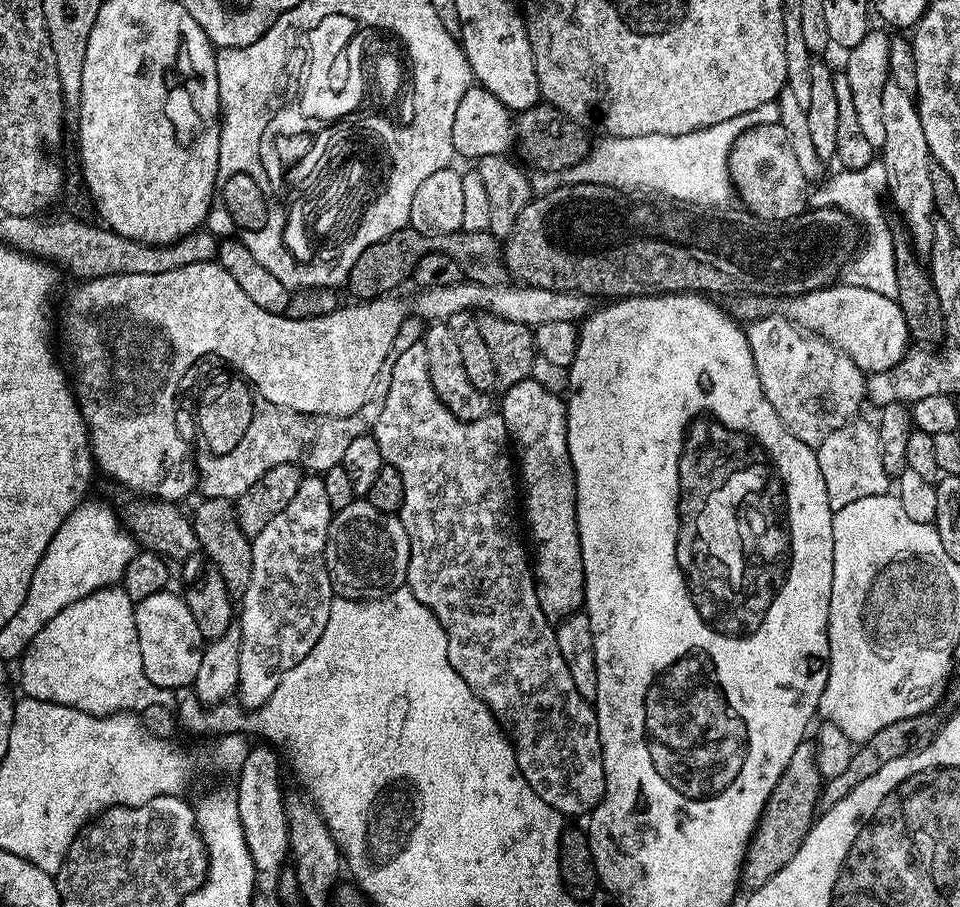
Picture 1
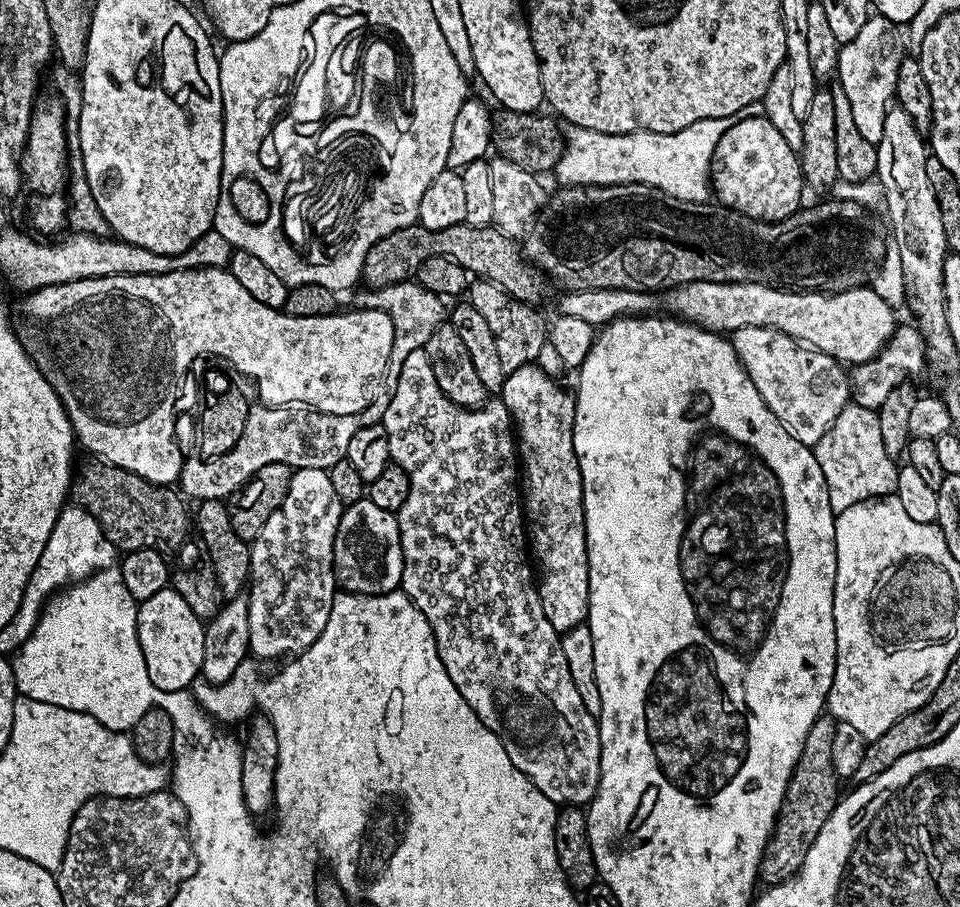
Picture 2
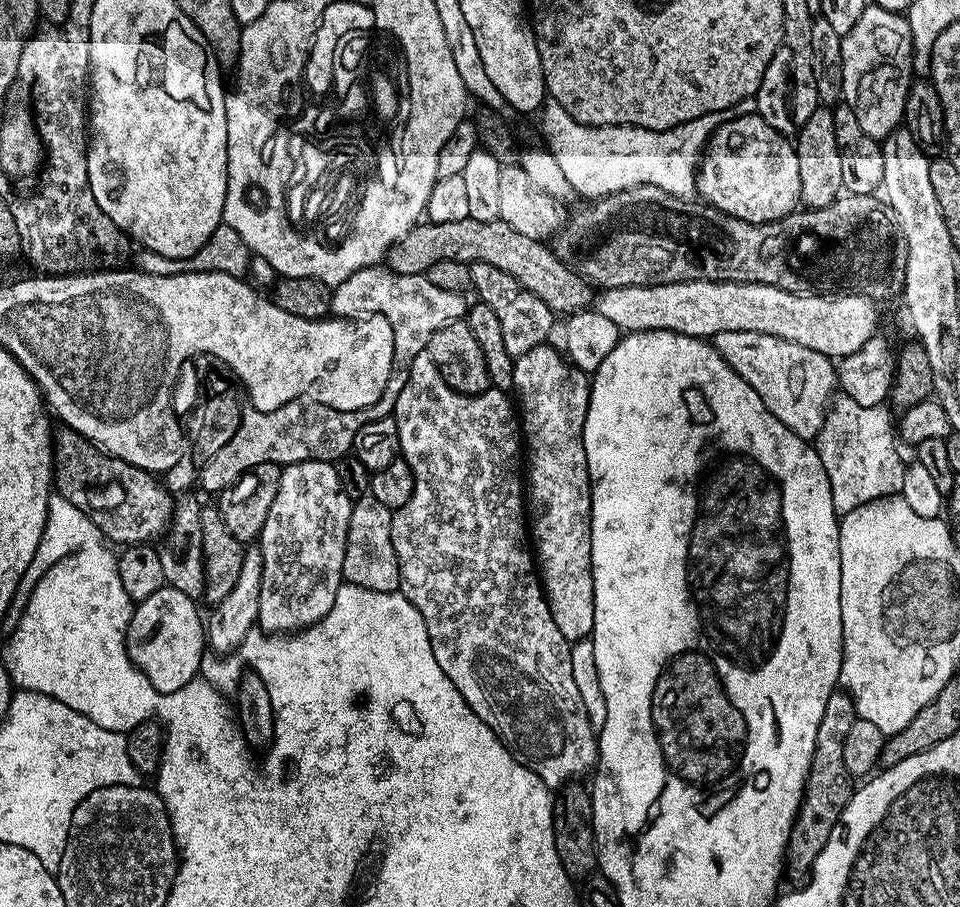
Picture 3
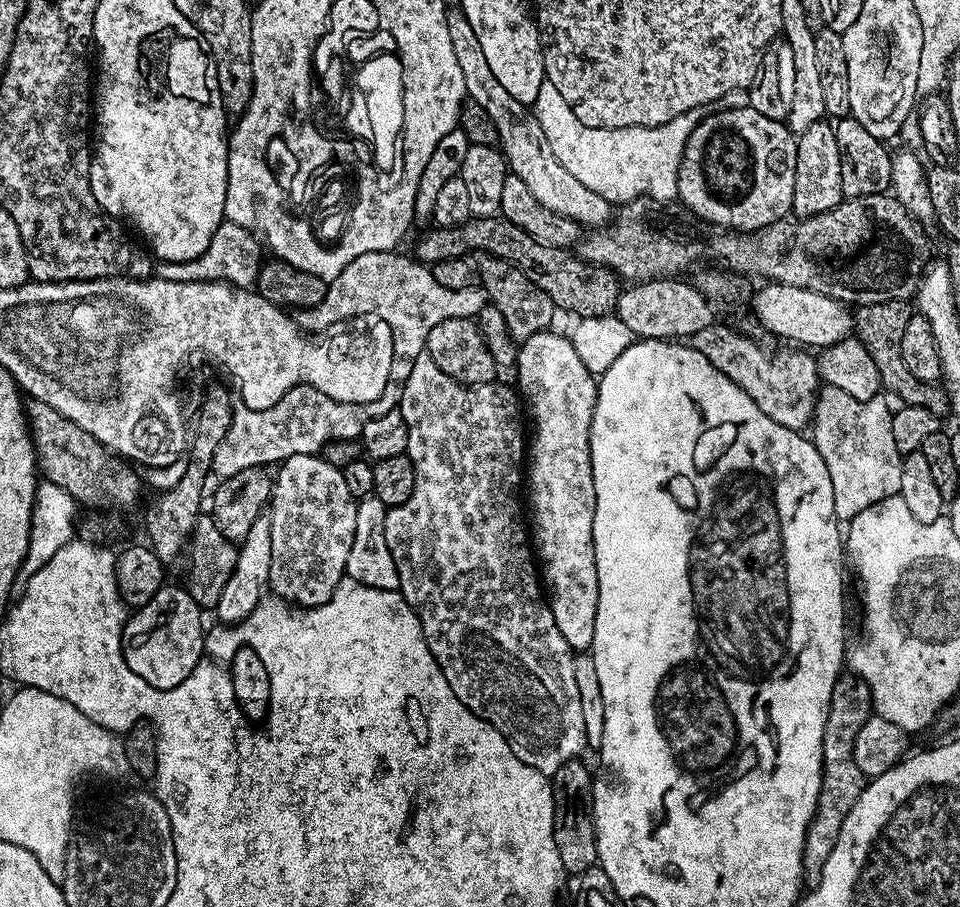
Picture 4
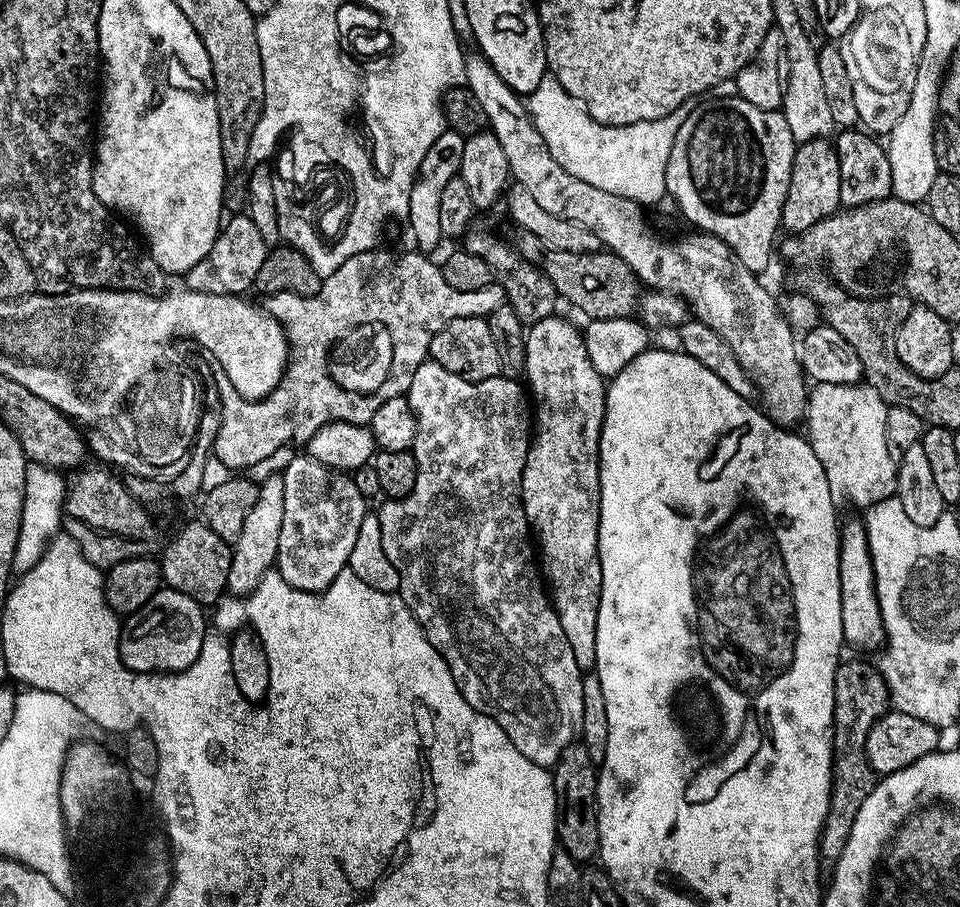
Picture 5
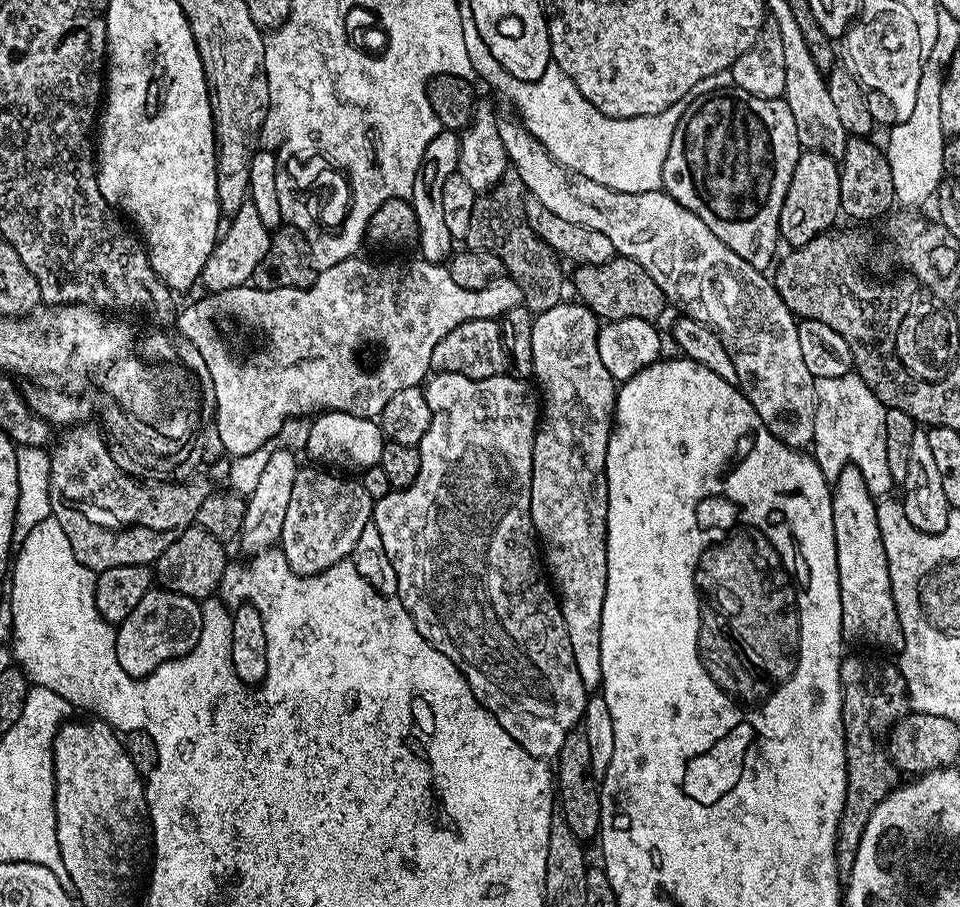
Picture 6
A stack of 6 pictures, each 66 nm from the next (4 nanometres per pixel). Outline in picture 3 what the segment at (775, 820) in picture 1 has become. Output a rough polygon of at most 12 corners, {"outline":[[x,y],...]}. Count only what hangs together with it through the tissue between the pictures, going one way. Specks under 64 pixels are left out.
{"outline":[[843,690],[826,702],[786,868],[811,873],[852,797],[842,746],[857,718]]}

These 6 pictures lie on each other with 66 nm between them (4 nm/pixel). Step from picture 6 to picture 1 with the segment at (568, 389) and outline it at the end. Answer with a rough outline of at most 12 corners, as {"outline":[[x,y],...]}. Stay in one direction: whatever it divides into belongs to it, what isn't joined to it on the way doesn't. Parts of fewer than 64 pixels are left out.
{"outline":[[536,378],[498,414],[524,479],[542,614],[581,611],[568,406]]}

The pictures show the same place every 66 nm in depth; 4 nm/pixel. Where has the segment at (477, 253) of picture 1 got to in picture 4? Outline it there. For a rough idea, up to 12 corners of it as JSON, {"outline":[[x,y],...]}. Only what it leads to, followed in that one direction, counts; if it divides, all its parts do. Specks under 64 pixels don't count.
{"outline":[[503,216],[429,227],[415,259],[489,252],[521,268],[561,313],[606,316],[615,272],[542,246]]}

